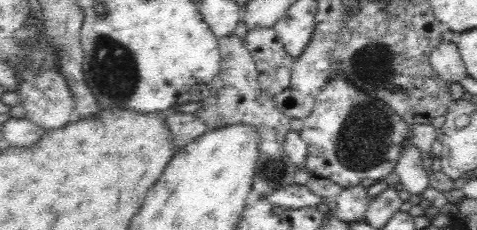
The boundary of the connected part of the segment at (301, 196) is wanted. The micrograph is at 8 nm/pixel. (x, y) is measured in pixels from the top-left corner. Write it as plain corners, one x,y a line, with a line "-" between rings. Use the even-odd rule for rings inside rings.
293,183
262,196
273,207
280,206
284,210
298,210
299,208
312,208
321,201
306,185

